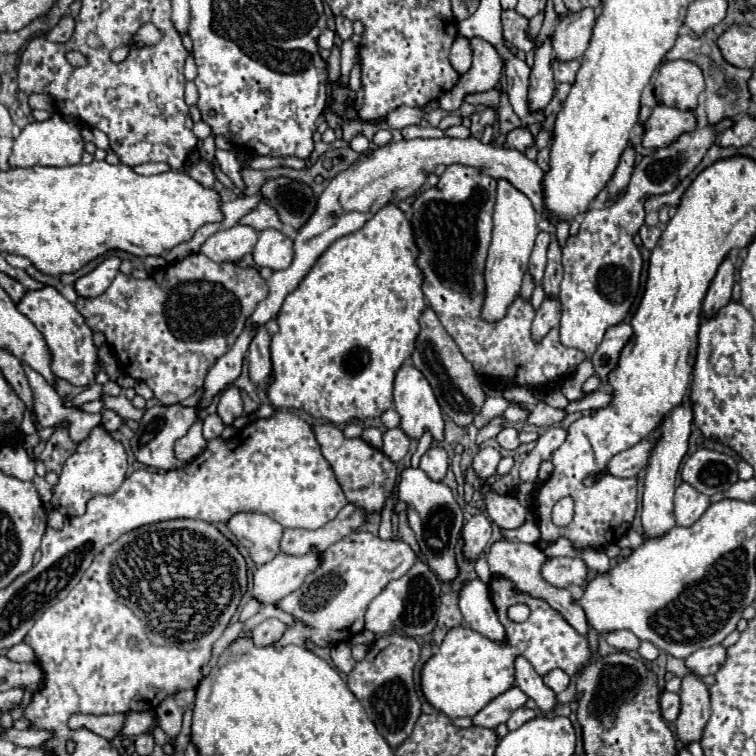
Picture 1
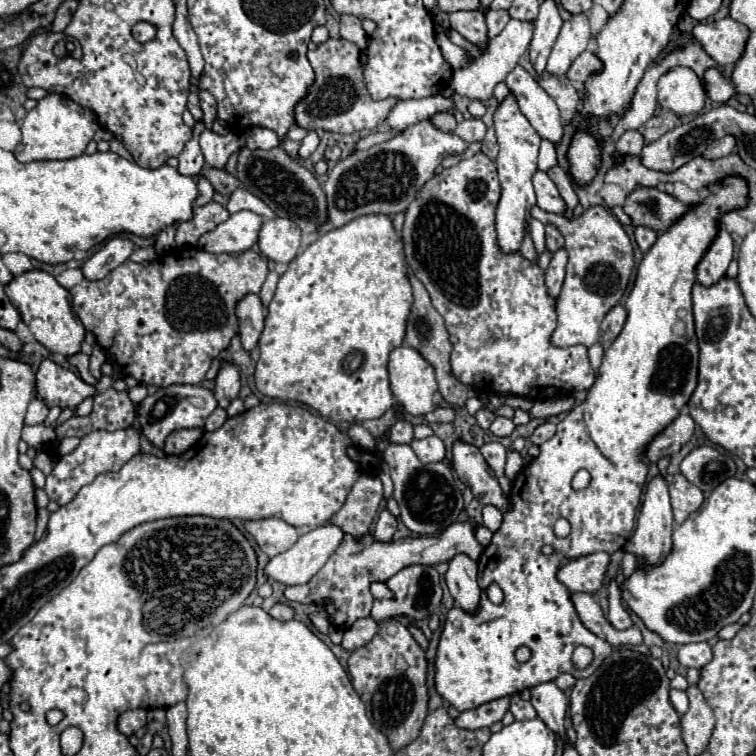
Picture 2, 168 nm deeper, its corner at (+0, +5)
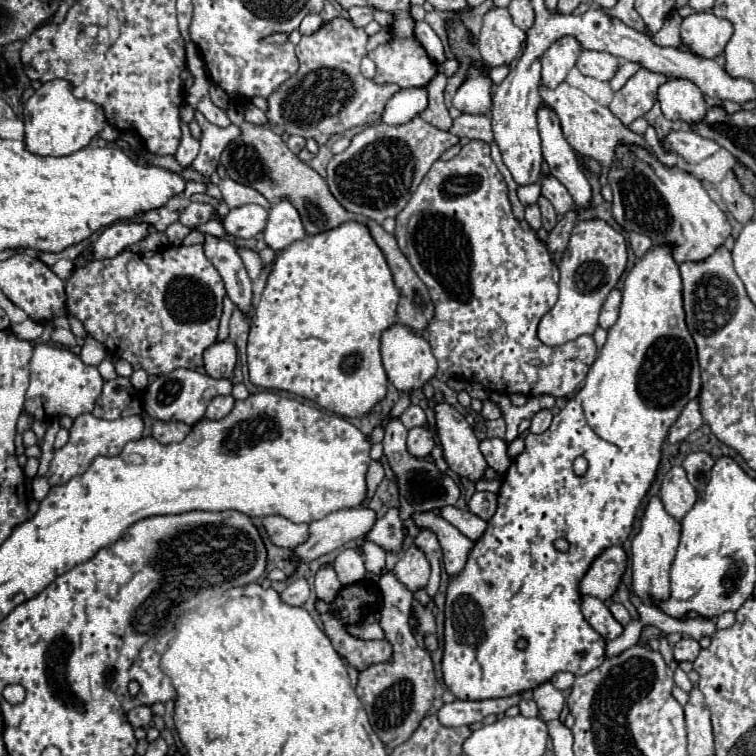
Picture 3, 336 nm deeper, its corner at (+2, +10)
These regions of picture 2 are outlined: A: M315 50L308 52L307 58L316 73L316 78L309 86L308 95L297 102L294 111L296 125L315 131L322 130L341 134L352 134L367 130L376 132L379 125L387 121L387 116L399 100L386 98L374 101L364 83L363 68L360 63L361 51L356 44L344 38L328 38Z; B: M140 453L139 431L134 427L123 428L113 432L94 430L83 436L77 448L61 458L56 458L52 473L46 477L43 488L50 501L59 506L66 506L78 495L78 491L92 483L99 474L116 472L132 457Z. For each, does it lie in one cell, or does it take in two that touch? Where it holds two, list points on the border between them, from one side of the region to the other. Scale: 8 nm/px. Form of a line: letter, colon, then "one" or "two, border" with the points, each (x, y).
A: one
B: one

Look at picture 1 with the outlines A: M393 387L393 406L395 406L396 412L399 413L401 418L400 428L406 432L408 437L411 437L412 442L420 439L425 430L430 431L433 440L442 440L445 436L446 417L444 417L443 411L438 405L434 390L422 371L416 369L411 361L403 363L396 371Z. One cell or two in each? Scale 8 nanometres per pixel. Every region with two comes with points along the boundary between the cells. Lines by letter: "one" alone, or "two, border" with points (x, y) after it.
A: one

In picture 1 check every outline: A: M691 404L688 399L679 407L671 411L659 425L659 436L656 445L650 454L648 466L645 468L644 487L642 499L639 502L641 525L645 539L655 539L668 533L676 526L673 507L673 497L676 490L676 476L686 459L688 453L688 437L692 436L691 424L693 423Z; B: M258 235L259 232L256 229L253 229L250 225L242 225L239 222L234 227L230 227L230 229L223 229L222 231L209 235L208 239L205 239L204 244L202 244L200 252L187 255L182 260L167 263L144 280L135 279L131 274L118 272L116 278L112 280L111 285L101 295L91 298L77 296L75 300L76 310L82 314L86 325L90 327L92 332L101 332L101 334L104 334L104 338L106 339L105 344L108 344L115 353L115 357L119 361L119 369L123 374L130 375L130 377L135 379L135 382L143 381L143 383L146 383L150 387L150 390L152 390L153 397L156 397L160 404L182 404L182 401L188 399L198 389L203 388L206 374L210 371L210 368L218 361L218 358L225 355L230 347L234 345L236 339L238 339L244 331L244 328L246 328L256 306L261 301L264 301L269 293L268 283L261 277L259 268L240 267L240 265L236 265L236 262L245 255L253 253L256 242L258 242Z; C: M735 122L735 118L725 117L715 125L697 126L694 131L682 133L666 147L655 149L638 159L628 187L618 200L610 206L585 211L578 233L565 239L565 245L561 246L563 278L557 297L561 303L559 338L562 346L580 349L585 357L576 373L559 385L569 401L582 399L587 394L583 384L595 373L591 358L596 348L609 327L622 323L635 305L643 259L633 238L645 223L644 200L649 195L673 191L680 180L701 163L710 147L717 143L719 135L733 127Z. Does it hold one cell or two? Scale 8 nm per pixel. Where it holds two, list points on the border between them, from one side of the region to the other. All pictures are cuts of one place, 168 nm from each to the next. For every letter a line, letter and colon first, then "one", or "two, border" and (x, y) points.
A: one
B: two, border (200, 252), (217, 262), (235, 262)
C: one

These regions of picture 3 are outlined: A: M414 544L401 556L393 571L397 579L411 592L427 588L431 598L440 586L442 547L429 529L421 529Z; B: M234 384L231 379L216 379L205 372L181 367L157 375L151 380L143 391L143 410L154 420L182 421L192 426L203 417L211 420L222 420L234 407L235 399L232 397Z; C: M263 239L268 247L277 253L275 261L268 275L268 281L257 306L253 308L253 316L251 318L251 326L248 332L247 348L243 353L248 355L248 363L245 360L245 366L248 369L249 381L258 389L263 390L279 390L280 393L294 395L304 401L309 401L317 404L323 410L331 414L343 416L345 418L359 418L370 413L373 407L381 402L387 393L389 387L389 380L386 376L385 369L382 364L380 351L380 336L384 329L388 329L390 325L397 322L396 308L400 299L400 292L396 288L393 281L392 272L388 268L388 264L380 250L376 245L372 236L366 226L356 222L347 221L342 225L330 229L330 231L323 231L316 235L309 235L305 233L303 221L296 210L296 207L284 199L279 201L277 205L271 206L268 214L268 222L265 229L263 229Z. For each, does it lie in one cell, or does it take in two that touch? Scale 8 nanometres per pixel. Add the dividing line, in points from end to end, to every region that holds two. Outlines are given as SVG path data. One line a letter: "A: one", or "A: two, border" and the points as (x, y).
A: two, border (414, 544), (423, 552), (430, 565), (427, 587)
B: two, border (231, 394), (217, 395), (205, 408), (205, 416)
C: two, border (307, 236), (291, 242), (277, 253)

